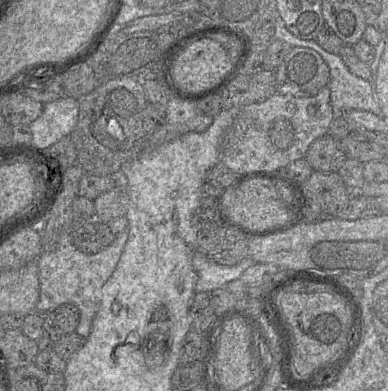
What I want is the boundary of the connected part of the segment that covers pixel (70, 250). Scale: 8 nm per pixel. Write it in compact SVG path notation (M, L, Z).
M128 221L126 228L115 235L108 246L93 254L85 254L71 241L69 229L62 230L58 241L51 249L44 249L36 259L40 285L40 295L37 311L53 313L63 304L72 304L79 310L79 323L75 332L87 339L92 330L92 324L99 311L103 285L114 272L129 235Z

